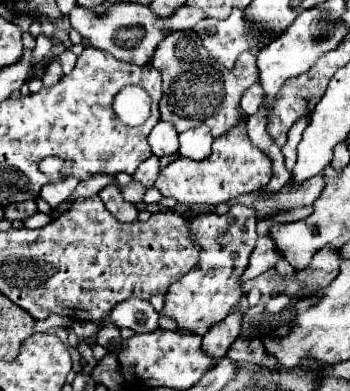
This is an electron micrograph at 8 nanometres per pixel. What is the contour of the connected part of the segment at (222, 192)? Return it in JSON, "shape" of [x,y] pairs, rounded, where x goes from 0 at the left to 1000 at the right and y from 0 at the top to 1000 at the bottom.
{"shape":[[[689,294],[683,320],[637,340],[626,355],[609,361],[609,386],[580,412],[551,407],[500,407],[477,427],[460,432],[443,478],[460,488],[466,504],[494,504],[511,519],[534,524],[626,524],[654,509],[671,509],[700,494],[746,488],[780,453],[780,417],[740,376],[717,366],[706,350],[706,299]]]}

